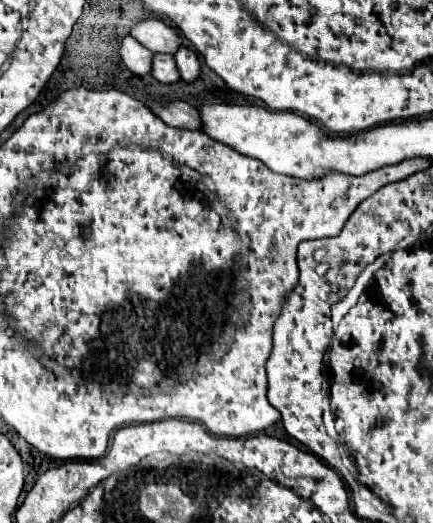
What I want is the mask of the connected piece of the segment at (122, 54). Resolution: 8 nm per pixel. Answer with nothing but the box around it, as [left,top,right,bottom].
[119,36,151,76]

